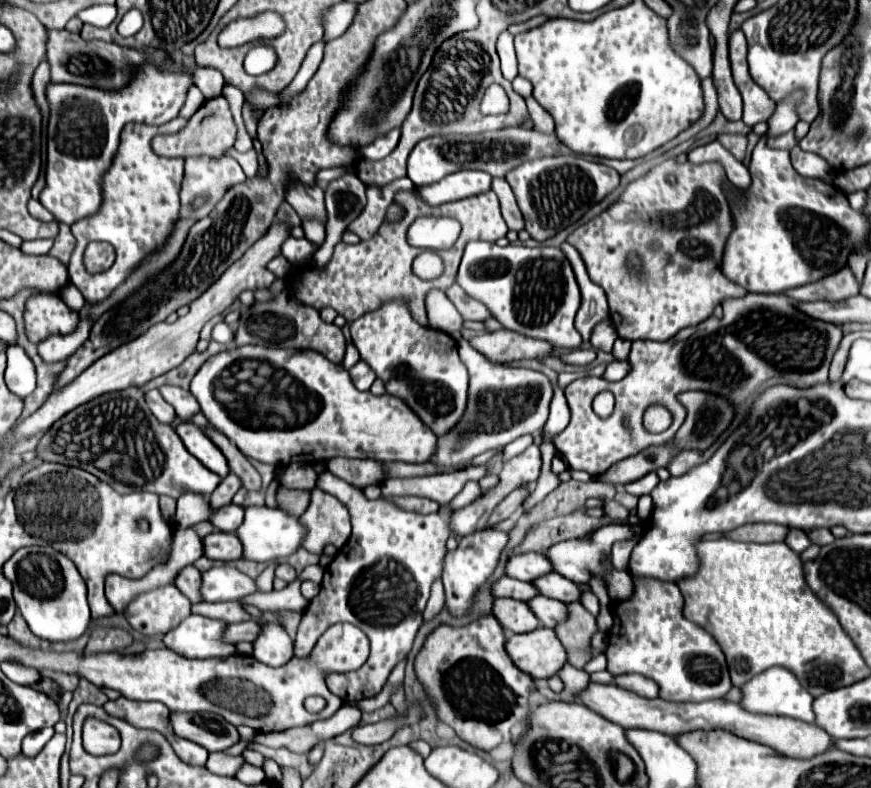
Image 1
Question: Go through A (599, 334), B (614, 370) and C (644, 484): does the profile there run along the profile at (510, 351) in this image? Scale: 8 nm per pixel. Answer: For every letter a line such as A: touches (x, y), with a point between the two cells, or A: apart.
A: apart
B: apart
C: apart

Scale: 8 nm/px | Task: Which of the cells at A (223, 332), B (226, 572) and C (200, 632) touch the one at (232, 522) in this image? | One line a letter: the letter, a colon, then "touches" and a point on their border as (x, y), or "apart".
A: apart
B: apart
C: apart

